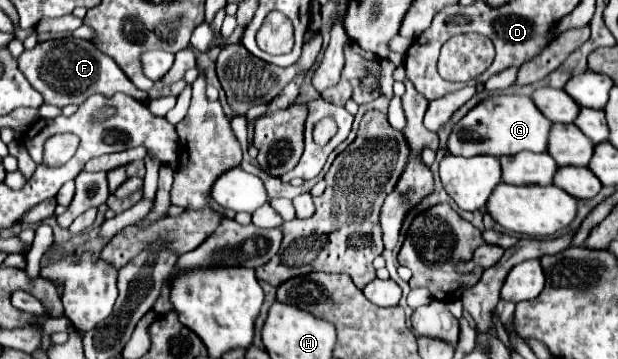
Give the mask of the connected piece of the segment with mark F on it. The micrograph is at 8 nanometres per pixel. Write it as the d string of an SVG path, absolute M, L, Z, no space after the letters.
M65 37L65 39L37 43L35 49L23 51L17 63L19 63L21 73L43 95L47 105L55 105L55 107L65 107L71 103L79 105L93 93L111 97L117 91L131 95L133 99L139 99L141 103L149 101L147 91L133 87L133 83L129 81L129 77L125 77L125 73L117 67L117 63L109 59L109 55L95 49L93 43L87 39Z

